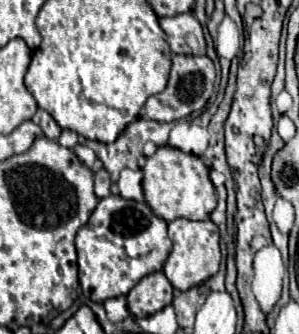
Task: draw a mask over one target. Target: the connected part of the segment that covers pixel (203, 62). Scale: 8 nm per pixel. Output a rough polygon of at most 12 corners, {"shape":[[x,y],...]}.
{"shape":[[174,54],[168,86],[144,114],[172,122],[212,96],[208,56]]}

